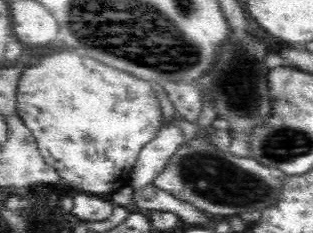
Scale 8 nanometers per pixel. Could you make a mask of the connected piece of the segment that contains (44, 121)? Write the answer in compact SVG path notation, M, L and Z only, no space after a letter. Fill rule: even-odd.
M71 51L53 53L41 61L25 69L19 79L16 113L34 135L45 163L71 165L53 169L58 171L59 182L75 192L106 196L127 187L141 148L162 128L156 85ZM93 149L95 163L89 157Z

